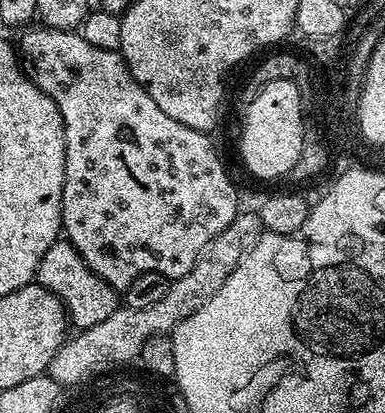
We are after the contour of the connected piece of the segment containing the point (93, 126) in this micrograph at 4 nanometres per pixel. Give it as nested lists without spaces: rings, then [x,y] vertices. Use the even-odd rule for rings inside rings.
[[[43,24],[33,25],[21,34],[18,54],[24,73],[54,100],[64,121],[66,164],[60,209],[63,237],[88,267],[117,292],[123,292],[142,272],[162,272],[170,280],[186,276],[202,248],[238,213],[236,186],[215,144],[208,139],[211,137],[166,116],[136,83],[117,51],[90,44],[76,30],[53,30]]]

